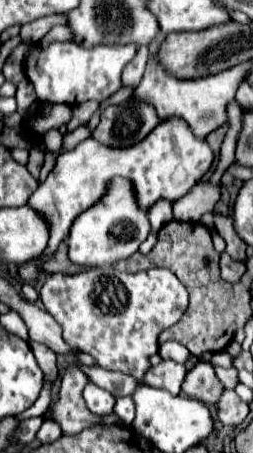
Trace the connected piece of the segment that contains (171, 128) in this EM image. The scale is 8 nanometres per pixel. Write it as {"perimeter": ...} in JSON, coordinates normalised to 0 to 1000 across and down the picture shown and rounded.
{"perimeter":[[[636,269],[573,309],[494,331],[391,322],[391,313],[344,305],[320,318],[304,318],[289,331],[241,336],[217,375],[194,380],[186,397],[154,406],[154,415],[123,428],[107,446],[107,455],[154,468],[186,490],[194,539],[154,565],[67,587],[75,609],[99,623],[154,618],[154,609],[170,605],[162,587],[186,578],[186,570],[209,570],[241,530],[265,525],[289,486],[399,437],[423,397],[455,389],[518,393],[526,411],[542,415],[542,442],[557,459],[597,459],[621,437],[700,442],[731,424],[747,424],[755,411],[771,411],[802,393],[802,384],[834,371],[834,358],[842,358],[842,336],[826,318],[810,309],[771,305],[747,278],[731,278],[731,269]]]}

